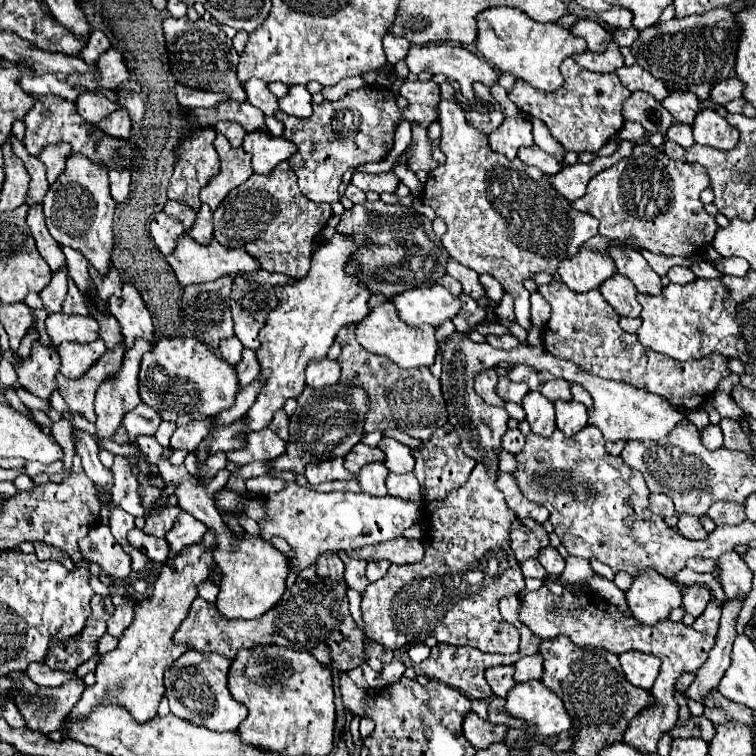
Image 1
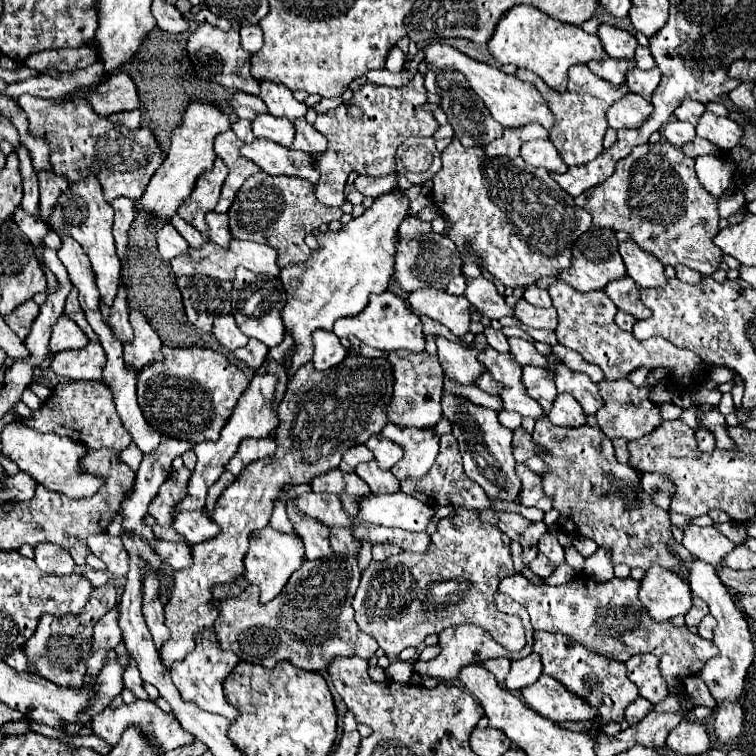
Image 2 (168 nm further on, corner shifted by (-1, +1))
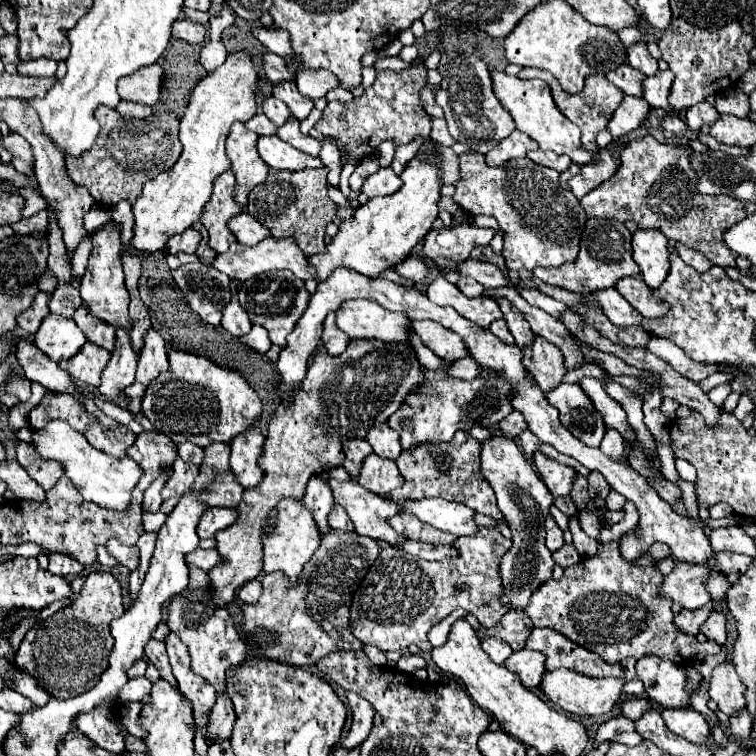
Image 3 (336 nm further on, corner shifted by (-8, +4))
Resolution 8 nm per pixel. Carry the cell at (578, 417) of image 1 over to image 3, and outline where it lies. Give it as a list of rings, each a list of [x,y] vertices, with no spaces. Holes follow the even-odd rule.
[[[562,383],[550,391],[546,399],[560,411],[562,425],[568,427],[576,439],[582,439],[588,447],[600,445],[606,425],[580,385]]]

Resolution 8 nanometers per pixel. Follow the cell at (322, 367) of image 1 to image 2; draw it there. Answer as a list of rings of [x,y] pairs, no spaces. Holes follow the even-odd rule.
[[[315,330],[313,344],[315,344],[315,354],[313,354],[315,370],[329,370],[339,362],[343,362],[343,358],[347,356],[347,350],[339,342],[339,338],[335,338],[333,332]]]

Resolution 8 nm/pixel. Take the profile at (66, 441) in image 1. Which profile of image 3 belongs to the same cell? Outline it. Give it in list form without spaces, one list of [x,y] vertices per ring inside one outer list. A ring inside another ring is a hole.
[[[24,441],[18,443],[16,447],[18,453],[18,463],[26,463],[28,475],[44,487],[44,491],[52,489],[54,483],[62,477],[62,467],[56,461],[42,461],[32,449],[24,445]]]

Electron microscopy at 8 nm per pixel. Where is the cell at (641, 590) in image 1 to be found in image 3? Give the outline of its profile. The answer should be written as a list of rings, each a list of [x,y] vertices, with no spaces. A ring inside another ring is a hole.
[[[676,563],[670,575],[660,585],[660,595],[680,603],[684,609],[698,609],[710,601],[710,593],[704,587],[706,573],[702,567],[690,563]]]

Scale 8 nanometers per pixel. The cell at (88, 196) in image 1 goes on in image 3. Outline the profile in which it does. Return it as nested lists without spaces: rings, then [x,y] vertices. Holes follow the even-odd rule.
[[[108,221],[106,225],[98,227],[90,235],[92,239],[92,255],[86,265],[86,273],[82,277],[80,285],[80,295],[88,303],[92,315],[98,319],[114,325],[114,327],[124,327],[130,331],[130,317],[128,317],[128,291],[124,287],[124,271],[122,271],[122,261],[120,261],[120,251],[122,251],[122,241],[120,241],[120,231],[118,223]]]

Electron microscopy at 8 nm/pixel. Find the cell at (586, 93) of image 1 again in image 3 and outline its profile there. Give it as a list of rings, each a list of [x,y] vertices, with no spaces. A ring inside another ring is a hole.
[[[526,67],[526,69],[522,69],[522,71],[518,73],[518,77],[522,77],[522,79],[538,77],[538,79],[542,79],[542,81],[546,81],[546,83],[550,85],[550,89],[552,89],[552,97],[554,97],[558,109],[560,109],[560,111],[562,111],[562,113],[564,113],[564,115],[566,115],[574,125],[580,127],[580,131],[582,131],[582,147],[586,147],[586,151],[598,151],[596,135],[598,135],[602,129],[606,129],[610,117],[614,115],[618,103],[620,103],[622,97],[624,97],[622,91],[618,91],[618,87],[614,87],[614,85],[606,79],[606,75],[596,73],[596,75],[588,77],[586,83],[584,83],[584,89],[582,89],[580,93],[576,93],[576,95],[570,95],[570,93],[562,91],[560,83],[558,83],[558,81],[556,81],[548,71],[542,71],[542,69]]]

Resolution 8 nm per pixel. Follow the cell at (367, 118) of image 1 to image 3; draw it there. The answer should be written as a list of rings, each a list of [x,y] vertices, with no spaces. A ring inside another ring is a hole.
[[[410,65],[402,71],[378,71],[376,81],[366,89],[366,93],[352,103],[338,103],[330,101],[322,113],[322,119],[316,123],[316,131],[322,135],[328,135],[336,141],[340,155],[342,155],[342,167],[348,161],[354,161],[356,165],[372,155],[380,143],[394,141],[394,145],[406,145],[412,143],[418,135],[428,137],[432,131],[432,117],[424,111],[420,93],[428,85],[428,75],[424,65]]]

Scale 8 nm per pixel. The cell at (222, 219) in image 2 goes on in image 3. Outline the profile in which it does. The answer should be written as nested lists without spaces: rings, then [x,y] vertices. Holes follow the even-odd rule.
[[[238,213],[234,219],[230,219],[230,223],[226,223],[228,229],[234,233],[236,241],[242,245],[256,245],[260,243],[264,237],[268,237],[268,229],[262,227],[256,219],[252,219],[248,213]]]

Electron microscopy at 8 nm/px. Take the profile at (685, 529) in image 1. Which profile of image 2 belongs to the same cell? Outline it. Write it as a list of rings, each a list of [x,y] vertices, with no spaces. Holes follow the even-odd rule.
[[[687,526],[683,546],[699,560],[705,560],[713,566],[717,566],[725,554],[729,554],[735,548],[735,542],[731,542],[727,536],[723,536],[713,526]]]

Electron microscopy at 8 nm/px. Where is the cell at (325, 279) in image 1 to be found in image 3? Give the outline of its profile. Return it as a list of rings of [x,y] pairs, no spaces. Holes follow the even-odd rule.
[[[412,159],[408,161],[404,173],[400,175],[402,187],[388,197],[374,197],[366,205],[356,207],[352,219],[338,225],[338,233],[326,245],[326,251],[320,255],[310,255],[308,263],[316,269],[316,281],[328,279],[334,269],[346,267],[378,279],[384,271],[394,269],[402,263],[414,245],[432,229],[434,219],[438,217],[438,199],[440,199],[440,179],[438,169],[428,161]]]

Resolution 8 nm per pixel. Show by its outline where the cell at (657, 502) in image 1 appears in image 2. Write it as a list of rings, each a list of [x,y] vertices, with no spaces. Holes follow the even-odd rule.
[[[653,472],[653,474],[643,474],[641,486],[643,486],[643,490],[653,498],[653,502],[655,502],[659,508],[669,510],[669,502],[671,502],[671,498],[673,498],[673,494],[675,494],[675,484],[673,484],[667,476],[657,474],[657,472]]]

